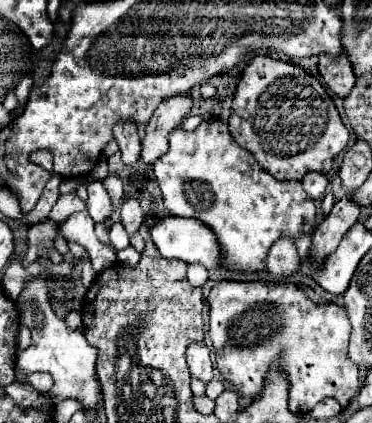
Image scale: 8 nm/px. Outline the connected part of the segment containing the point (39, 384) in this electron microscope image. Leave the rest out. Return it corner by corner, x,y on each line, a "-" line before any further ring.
32,373
26,383
30,383
38,393
48,393
52,389
52,379
50,379
50,373

